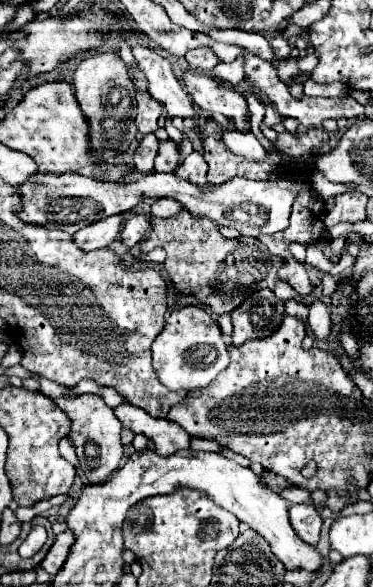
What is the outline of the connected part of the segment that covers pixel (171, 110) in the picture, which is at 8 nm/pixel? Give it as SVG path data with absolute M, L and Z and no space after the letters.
M134 48L132 54L138 60L138 66L148 80L148 92L158 102L164 104L166 116L168 118L174 118L174 116L194 118L196 114L194 104L190 96L182 90L180 82L176 80L170 62L148 48Z

